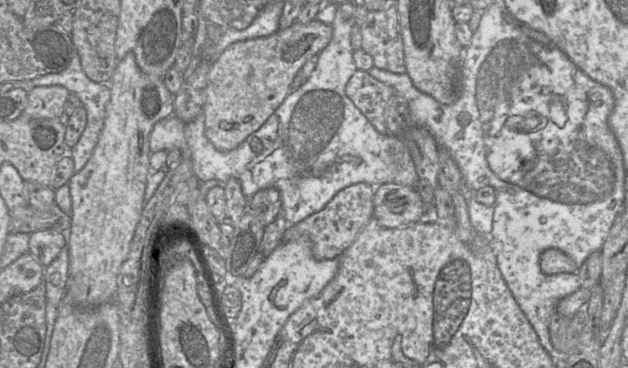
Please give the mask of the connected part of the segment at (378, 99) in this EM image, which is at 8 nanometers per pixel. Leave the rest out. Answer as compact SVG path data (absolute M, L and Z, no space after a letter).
M357 69L346 84L345 92L379 133L390 135L385 111L396 94L393 87L375 79L367 71Z

